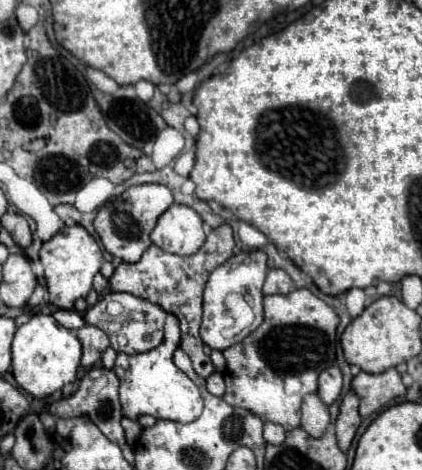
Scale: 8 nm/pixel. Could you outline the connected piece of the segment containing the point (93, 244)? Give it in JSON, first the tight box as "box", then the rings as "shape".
{"box":[39,224,105,310],"shape":[[[79,224],[63,226],[49,242],[43,242],[39,250],[39,258],[45,268],[49,302],[65,310],[71,310],[77,298],[85,298],[89,294],[93,276],[99,272],[101,264],[105,262],[97,240]]]}

